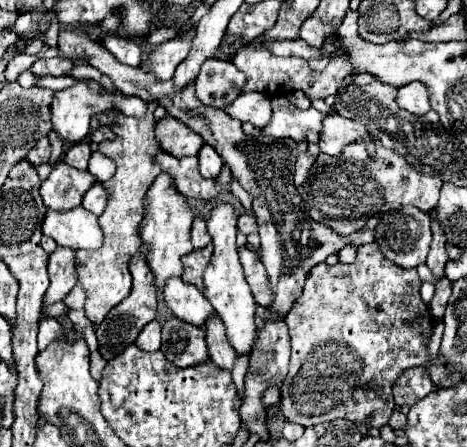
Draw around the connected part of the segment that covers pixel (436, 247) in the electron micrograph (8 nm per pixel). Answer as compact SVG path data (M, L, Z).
M431 220L431 232L433 232L433 242L431 242L431 252L427 256L427 266L429 270L443 278L445 276L445 264L447 264L447 252L445 252L445 234L441 232L441 228L437 228L437 222Z

